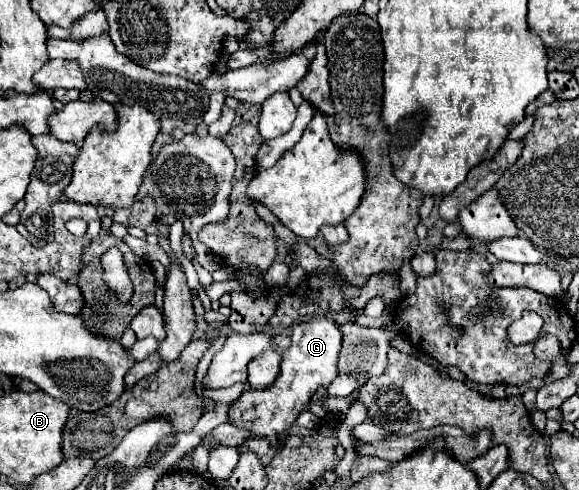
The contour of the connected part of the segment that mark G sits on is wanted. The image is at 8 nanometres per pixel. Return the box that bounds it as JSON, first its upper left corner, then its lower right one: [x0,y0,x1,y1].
[229,316,341,446]

